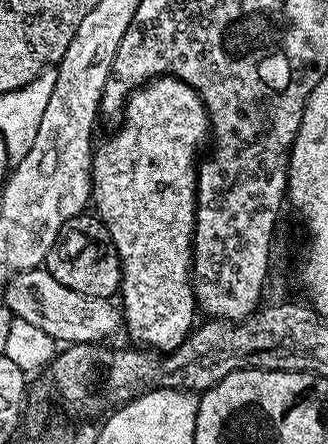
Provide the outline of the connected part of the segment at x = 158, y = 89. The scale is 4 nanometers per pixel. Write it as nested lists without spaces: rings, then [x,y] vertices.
[[[158,76],[146,82],[144,86],[134,90],[125,103],[123,121],[120,123],[117,134],[113,134],[105,143],[98,145],[93,152],[93,164],[91,167],[91,206],[96,217],[107,228],[111,240],[117,249],[117,255],[121,257],[121,289],[119,291],[119,302],[123,307],[124,325],[129,330],[130,343],[152,352],[170,354],[195,328],[193,313],[198,313],[197,297],[193,294],[193,229],[197,219],[197,176],[199,173],[199,157],[197,153],[201,145],[211,134],[209,124],[209,111],[205,109],[205,101],[196,90],[191,89],[183,80],[172,76]]]

